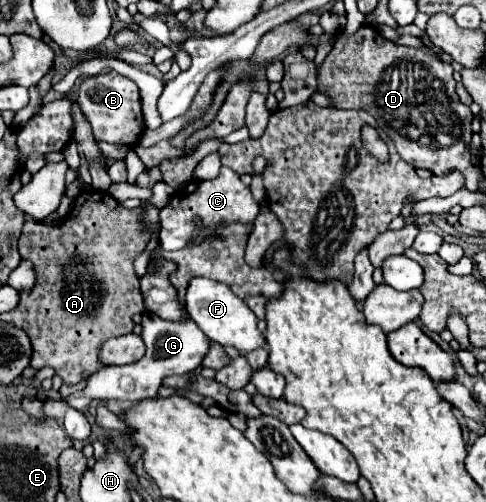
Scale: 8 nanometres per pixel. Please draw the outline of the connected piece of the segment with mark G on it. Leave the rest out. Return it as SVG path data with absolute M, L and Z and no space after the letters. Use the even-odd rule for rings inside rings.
M143 314L141 320L143 332L141 338L147 346L145 356L135 362L135 364L127 364L127 366L105 366L99 372L89 376L89 384L85 390L75 392L71 396L65 398L65 402L71 408L77 408L81 412L87 410L91 400L145 400L145 398L155 398L157 390L161 386L161 380L165 376L173 376L173 374L187 374L193 372L195 368L201 366L205 354L209 352L211 340L203 334L203 330L189 318L185 318L185 322L169 322L163 318L157 318L157 314ZM109 380L109 382L107 382Z

